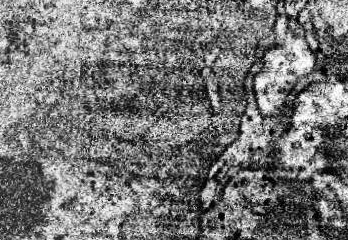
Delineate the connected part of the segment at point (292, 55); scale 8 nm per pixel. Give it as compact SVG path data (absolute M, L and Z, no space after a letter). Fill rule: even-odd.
M289 29L287 37L283 39L283 43L279 43L279 45L271 47L269 51L265 51L265 55L263 55L263 69L255 75L255 95L257 95L257 105L259 105L259 109L261 109L263 115L269 115L269 117L283 115L283 105L285 105L285 99L287 99L289 91L293 89L293 83L299 77L309 75L313 71L315 55L307 47L307 43L301 43L301 41L303 39L297 37ZM297 45L299 45L299 49L305 49L305 51L279 51L279 49L297 49Z

